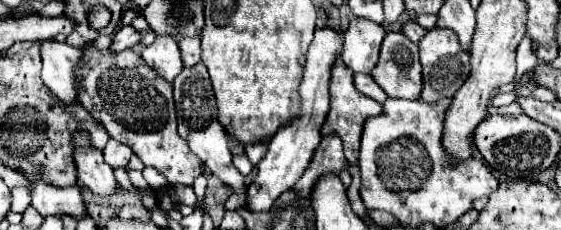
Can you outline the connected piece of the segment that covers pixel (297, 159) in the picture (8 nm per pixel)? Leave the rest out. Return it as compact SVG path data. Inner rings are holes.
M318 29L314 33L314 39L308 47L306 67L304 67L302 85L300 85L300 97L302 97L300 115L296 121L292 121L292 125L280 127L280 131L268 143L268 153L258 165L258 175L256 175L254 183L248 185L248 191L246 191L246 195L248 195L246 209L248 211L256 211L256 213L268 211L268 207L272 207L272 203L278 199L278 195L292 189L294 183L306 171L314 149L318 147L318 143L322 139L320 127L322 127L326 113L330 109L330 95L328 95L330 67L334 63L334 57L340 51L342 51L342 37L338 33L334 33L332 29Z

